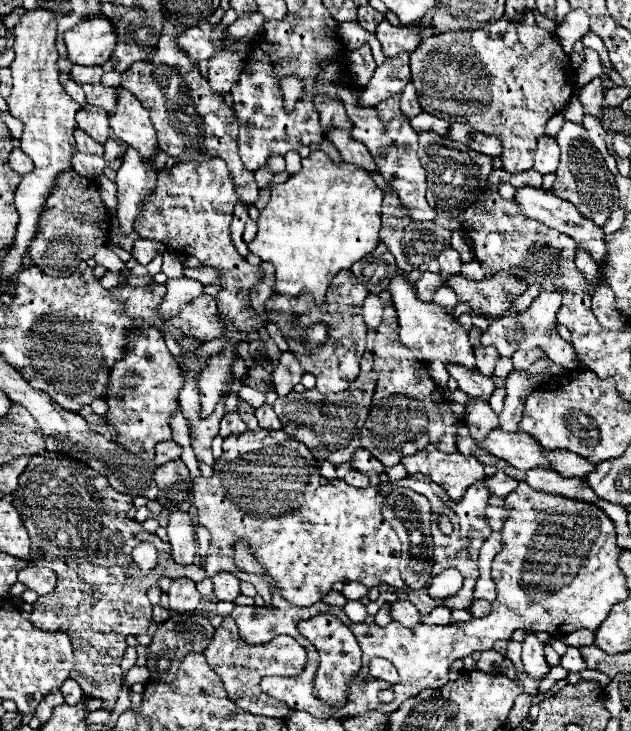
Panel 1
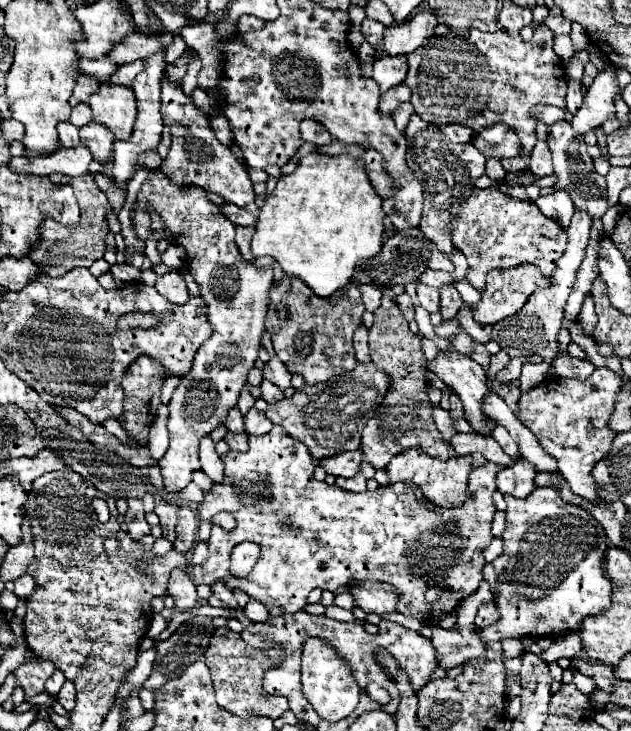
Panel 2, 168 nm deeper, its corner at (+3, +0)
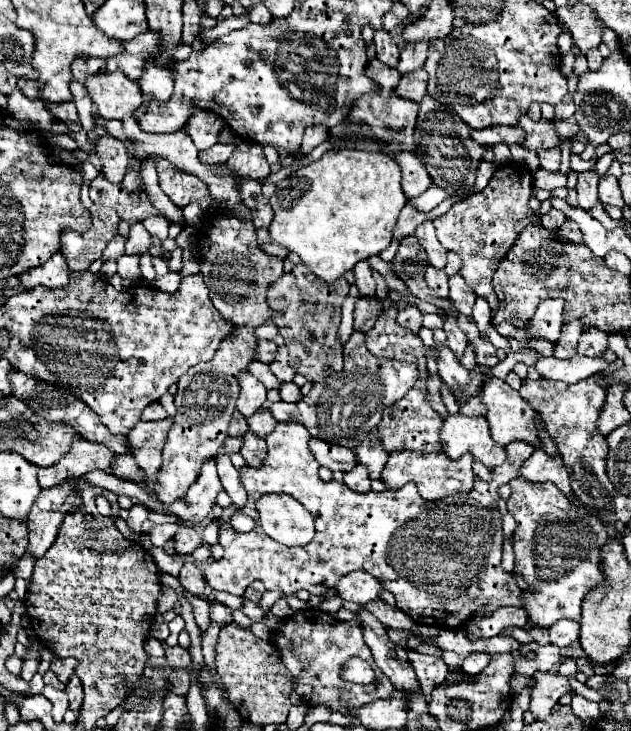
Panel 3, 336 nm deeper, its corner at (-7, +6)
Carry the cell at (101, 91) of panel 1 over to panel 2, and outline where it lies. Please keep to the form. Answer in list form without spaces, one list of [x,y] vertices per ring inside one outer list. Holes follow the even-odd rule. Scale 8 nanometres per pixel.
[[[80,74],[78,82],[76,82],[76,86],[74,86],[74,96],[76,96],[80,102],[86,102],[88,96],[90,96],[92,92],[96,92],[96,88],[98,88],[98,82],[96,82],[94,78],[88,78],[88,76],[82,76],[82,74]]]

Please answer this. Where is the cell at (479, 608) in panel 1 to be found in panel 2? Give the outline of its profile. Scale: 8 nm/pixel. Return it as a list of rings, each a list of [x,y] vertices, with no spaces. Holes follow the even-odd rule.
[[[482,604],[478,610],[478,616],[476,616],[476,626],[486,628],[486,626],[494,624],[498,618],[500,618],[500,614],[498,614],[494,604]]]

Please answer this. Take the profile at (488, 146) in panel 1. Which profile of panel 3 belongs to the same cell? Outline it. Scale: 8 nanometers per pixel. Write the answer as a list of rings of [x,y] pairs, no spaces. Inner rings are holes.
[[[522,116],[520,122],[518,122],[518,126],[522,130],[526,130],[526,140],[522,142],[522,146],[528,148],[528,150],[532,150],[532,152],[540,152],[544,146],[546,148],[554,148],[554,146],[562,144],[562,140],[556,134],[554,126],[550,122],[546,122],[546,120],[534,122],[528,116]]]

